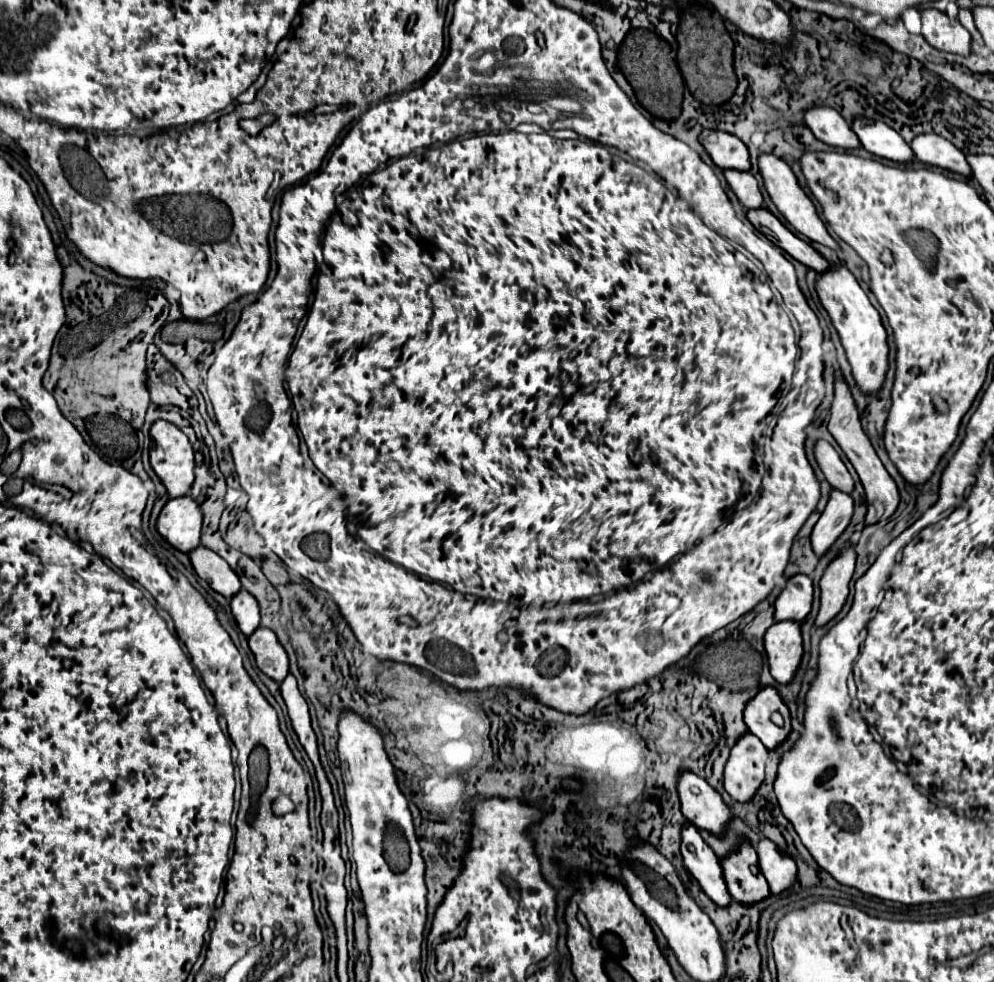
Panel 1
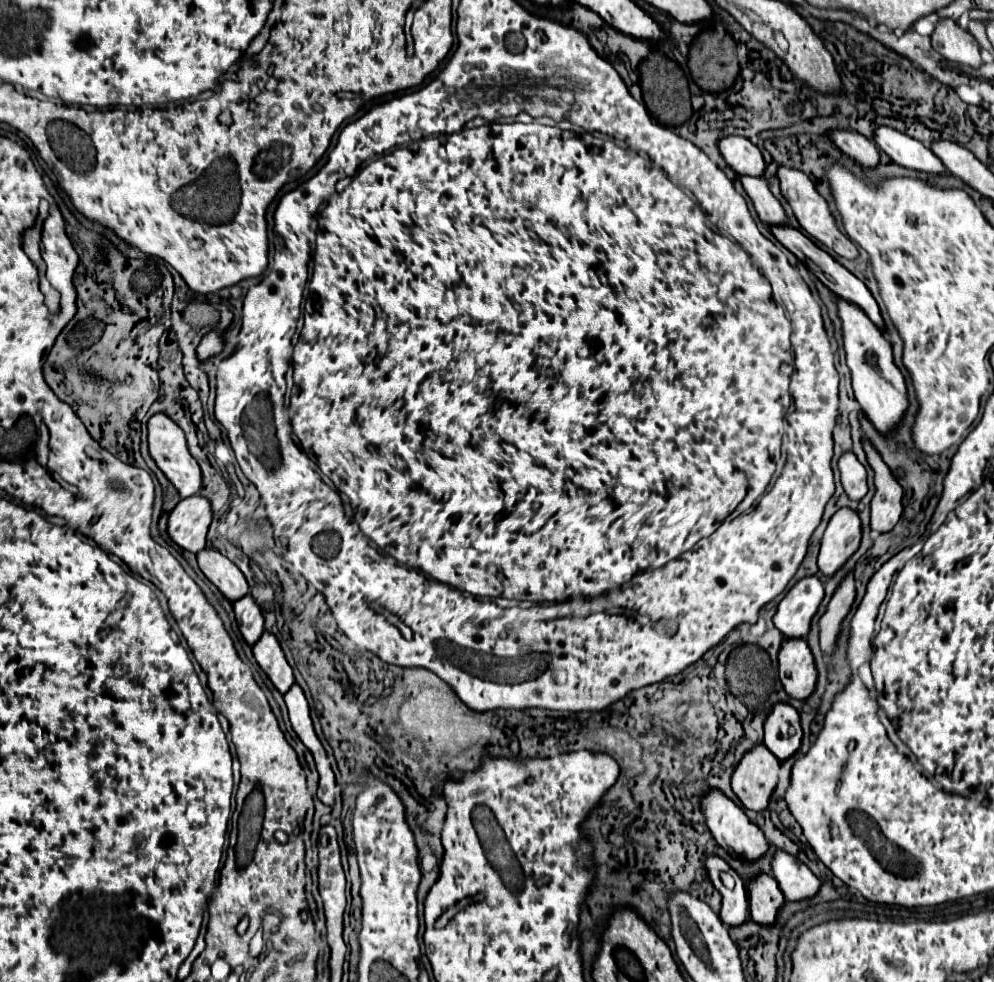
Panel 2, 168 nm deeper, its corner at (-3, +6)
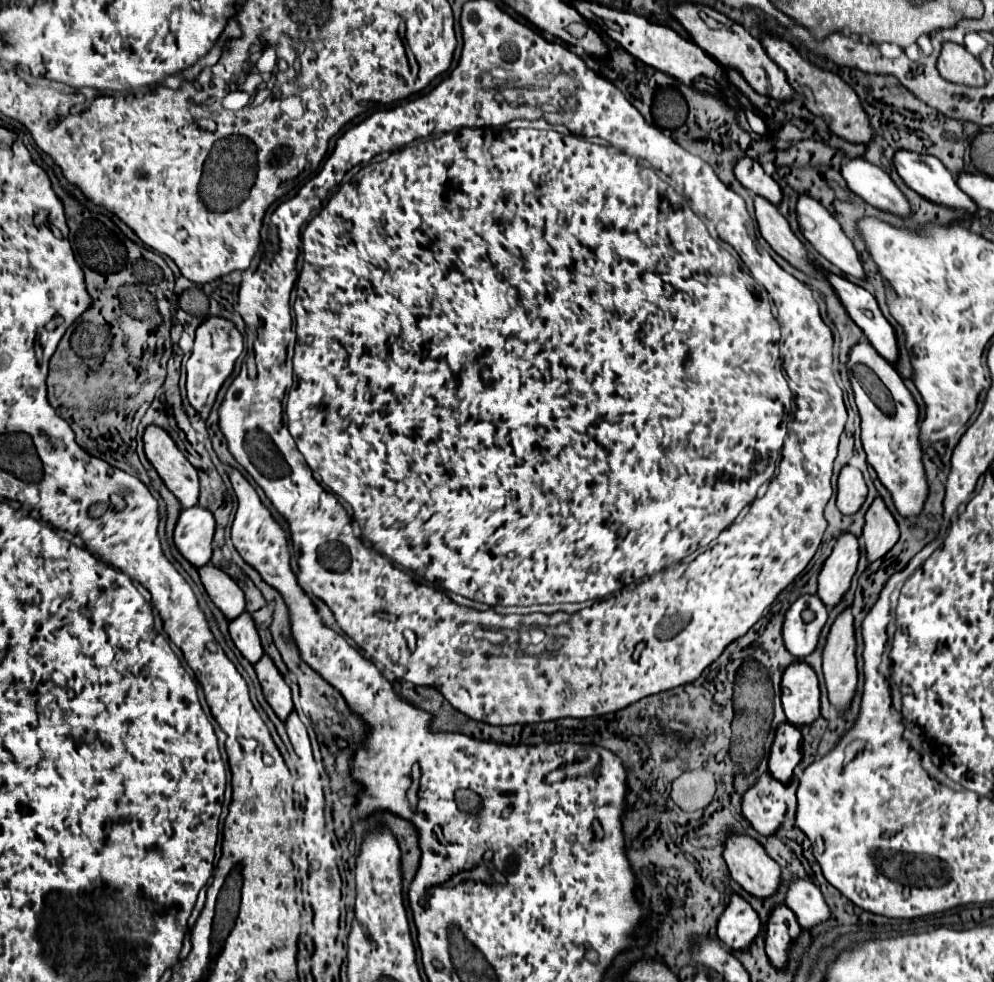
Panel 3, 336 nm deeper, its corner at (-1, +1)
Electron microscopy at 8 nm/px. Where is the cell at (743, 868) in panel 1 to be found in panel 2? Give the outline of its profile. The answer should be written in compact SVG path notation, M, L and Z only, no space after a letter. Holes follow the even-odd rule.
M758 876L750 886L750 916L756 924L772 926L784 904L784 894L780 892L772 876Z

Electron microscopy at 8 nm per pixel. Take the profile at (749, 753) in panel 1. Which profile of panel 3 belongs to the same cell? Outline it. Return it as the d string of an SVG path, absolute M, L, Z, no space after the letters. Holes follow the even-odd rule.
M762 773L756 783L742 795L742 815L758 833L772 835L782 823L786 813L782 795L784 785L770 773Z

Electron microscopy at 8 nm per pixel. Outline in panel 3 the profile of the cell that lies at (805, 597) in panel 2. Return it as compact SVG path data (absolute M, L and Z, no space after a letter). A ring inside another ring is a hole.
M802 595L798 597L790 609L786 611L786 619L782 625L782 637L786 649L796 657L804 659L816 649L818 635L826 623L826 607L822 605L818 595ZM804 611L812 611L814 619L804 621Z

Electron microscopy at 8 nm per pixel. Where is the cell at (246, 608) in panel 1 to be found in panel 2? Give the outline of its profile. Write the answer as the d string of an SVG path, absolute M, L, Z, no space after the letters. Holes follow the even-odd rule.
M244 596L234 602L234 614L242 638L250 646L254 646L264 632L264 616L260 616L260 610L256 608L256 604L252 604L252 596Z

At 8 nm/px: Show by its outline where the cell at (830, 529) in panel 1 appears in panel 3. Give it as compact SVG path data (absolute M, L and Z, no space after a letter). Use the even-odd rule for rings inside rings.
M842 533L818 575L818 597L824 601L824 605L834 607L848 591L858 559L860 559L858 537L852 533Z

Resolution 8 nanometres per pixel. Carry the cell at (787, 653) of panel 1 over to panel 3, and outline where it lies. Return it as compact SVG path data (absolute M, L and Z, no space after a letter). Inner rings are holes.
M794 661L782 675L782 705L792 725L812 723L820 713L820 689L814 669L804 661Z

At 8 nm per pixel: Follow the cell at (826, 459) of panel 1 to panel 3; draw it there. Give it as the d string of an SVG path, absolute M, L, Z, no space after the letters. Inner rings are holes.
M844 465L838 475L838 501L836 501L838 509L844 515L854 515L864 503L866 493L868 489L862 477L862 471L856 467Z

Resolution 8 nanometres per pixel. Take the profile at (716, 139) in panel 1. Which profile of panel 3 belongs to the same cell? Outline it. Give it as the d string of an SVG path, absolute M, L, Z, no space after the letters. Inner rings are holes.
M740 157L734 165L734 175L736 179L746 187L750 189L752 193L760 195L760 197L766 197L770 203L778 205L780 199L782 199L782 189L778 187L778 183L764 173L762 165L756 161L756 159L750 159L750 157Z

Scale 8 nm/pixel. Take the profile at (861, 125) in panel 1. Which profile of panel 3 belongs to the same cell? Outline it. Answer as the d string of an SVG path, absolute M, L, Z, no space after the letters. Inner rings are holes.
M898 149L894 153L894 167L898 171L898 175L904 179L904 183L914 189L916 193L920 193L922 197L934 201L934 203L942 203L946 207L954 207L954 209L964 209L968 213L974 213L976 211L976 203L964 193L960 191L960 187L956 185L956 179L954 175L942 165L940 159L932 157L932 155L920 155L920 153L914 153L914 151L906 151L906 149Z

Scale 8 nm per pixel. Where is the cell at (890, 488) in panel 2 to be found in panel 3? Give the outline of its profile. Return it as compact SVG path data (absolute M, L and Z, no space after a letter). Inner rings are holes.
M876 497L866 513L866 525L864 525L864 541L866 541L866 553L868 561L876 561L888 553L890 547L898 541L898 523L882 497Z

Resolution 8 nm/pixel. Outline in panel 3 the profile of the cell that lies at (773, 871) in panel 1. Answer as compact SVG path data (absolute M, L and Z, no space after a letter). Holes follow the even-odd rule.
M792 879L786 891L786 905L794 911L798 917L798 923L808 929L816 923L828 919L830 909L820 893L820 889L806 879Z

